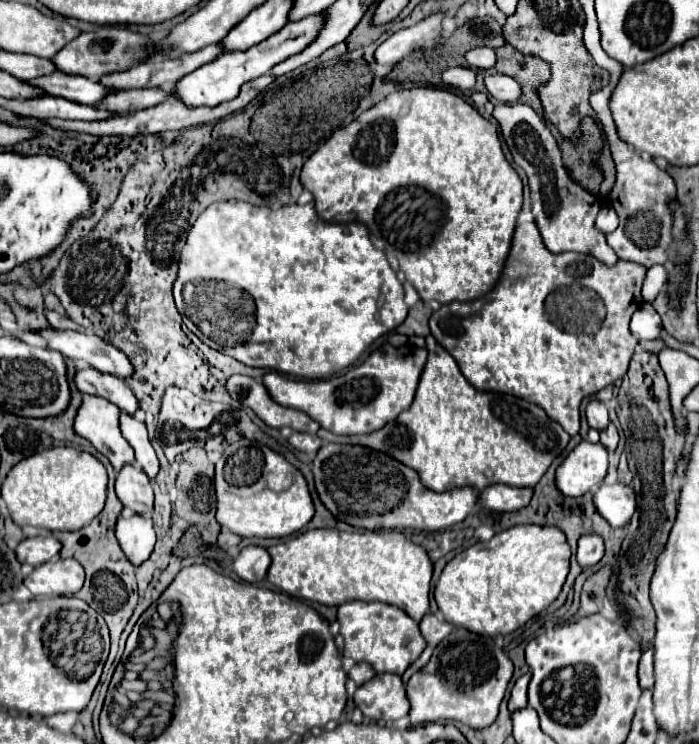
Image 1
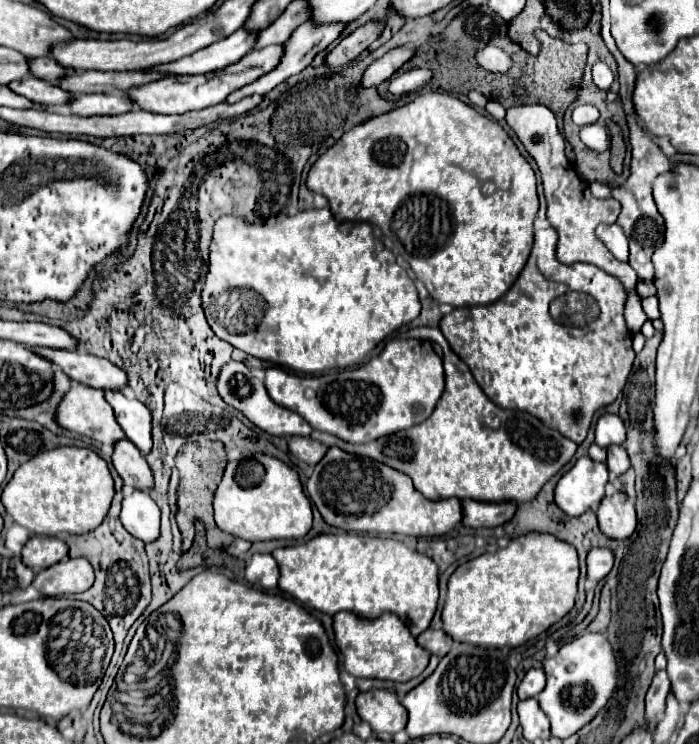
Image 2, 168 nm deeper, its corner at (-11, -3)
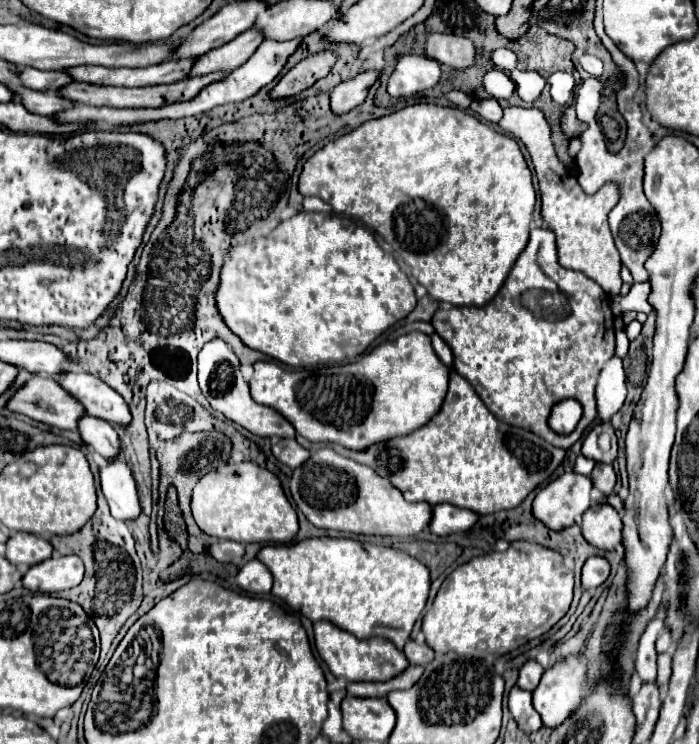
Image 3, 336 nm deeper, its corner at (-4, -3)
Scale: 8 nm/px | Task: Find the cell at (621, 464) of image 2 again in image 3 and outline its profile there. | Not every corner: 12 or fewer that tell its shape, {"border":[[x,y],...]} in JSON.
{"border":[[598,462],[592,482],[602,494],[616,484],[612,464]]}

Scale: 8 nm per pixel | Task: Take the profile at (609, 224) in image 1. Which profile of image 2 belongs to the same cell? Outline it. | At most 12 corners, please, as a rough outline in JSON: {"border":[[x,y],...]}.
{"border":[[617,224],[599,226],[597,236],[609,252],[629,260],[627,238]]}

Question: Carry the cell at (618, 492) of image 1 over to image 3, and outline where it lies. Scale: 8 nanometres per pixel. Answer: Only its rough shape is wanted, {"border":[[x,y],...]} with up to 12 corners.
{"border":[[594,502],[582,516],[584,538],[614,550],[622,520],[608,502]]}

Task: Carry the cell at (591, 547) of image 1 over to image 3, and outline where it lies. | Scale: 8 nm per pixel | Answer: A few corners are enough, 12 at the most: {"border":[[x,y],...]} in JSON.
{"border":[[592,556],[582,568],[582,588],[598,588],[610,574],[602,556]]}

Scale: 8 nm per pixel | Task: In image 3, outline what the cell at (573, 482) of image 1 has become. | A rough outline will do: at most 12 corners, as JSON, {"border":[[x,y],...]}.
{"border":[[564,472],[544,486],[534,516],[552,530],[590,506],[592,480]]}

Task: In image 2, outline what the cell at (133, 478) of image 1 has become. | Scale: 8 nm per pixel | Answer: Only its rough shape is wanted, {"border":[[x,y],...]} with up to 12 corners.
{"border":[[131,440],[113,446],[111,462],[125,486],[149,490],[151,468]]}

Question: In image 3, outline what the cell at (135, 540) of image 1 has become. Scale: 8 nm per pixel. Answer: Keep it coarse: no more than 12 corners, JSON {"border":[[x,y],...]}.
{"border":[[124,456],[100,468],[100,484],[116,520],[142,514]]}

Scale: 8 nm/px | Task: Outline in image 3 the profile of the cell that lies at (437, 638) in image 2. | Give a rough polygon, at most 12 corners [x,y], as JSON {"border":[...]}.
{"border":[[416,640],[406,642],[404,654],[410,664],[434,660],[434,650]]}

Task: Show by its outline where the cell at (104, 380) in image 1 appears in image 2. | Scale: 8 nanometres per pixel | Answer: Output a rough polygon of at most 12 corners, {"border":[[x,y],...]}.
{"border":[[33,348],[75,382],[101,390],[127,384],[105,358],[77,350]]}

